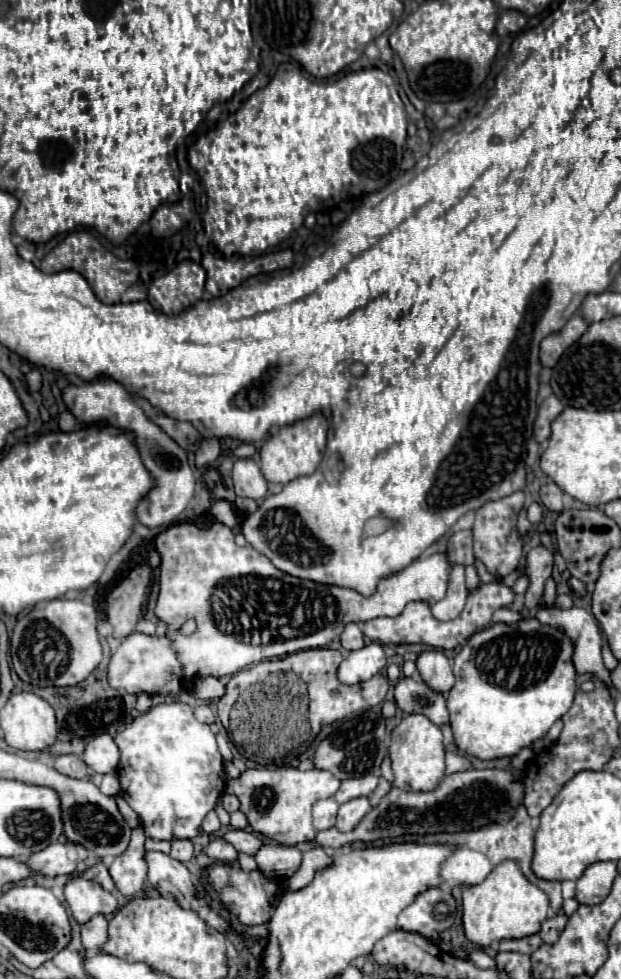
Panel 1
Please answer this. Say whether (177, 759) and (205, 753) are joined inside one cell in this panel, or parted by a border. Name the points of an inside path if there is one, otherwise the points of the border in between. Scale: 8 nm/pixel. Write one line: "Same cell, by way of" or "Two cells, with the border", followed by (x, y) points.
Same cell, by way of (191, 753)

